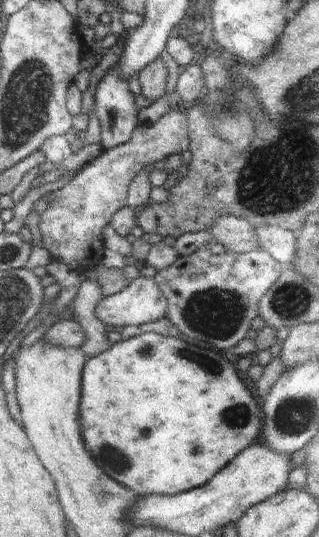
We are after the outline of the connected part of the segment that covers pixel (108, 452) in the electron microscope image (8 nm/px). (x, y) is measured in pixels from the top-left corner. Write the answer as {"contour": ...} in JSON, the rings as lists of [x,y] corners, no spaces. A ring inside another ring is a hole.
{"contour":[[[140,332],[139,335],[116,342],[104,351],[88,358],[81,377],[80,427],[82,427],[84,445],[88,447],[91,458],[97,465],[100,465],[100,469],[104,469],[104,473],[114,477],[118,483],[126,485],[128,489],[132,489],[136,495],[150,495],[150,493],[165,496],[176,495],[204,485],[244,448],[259,439],[262,427],[261,400],[257,397],[252,385],[237,370],[235,359],[218,352],[219,350],[183,338],[158,335],[154,332]]]}

